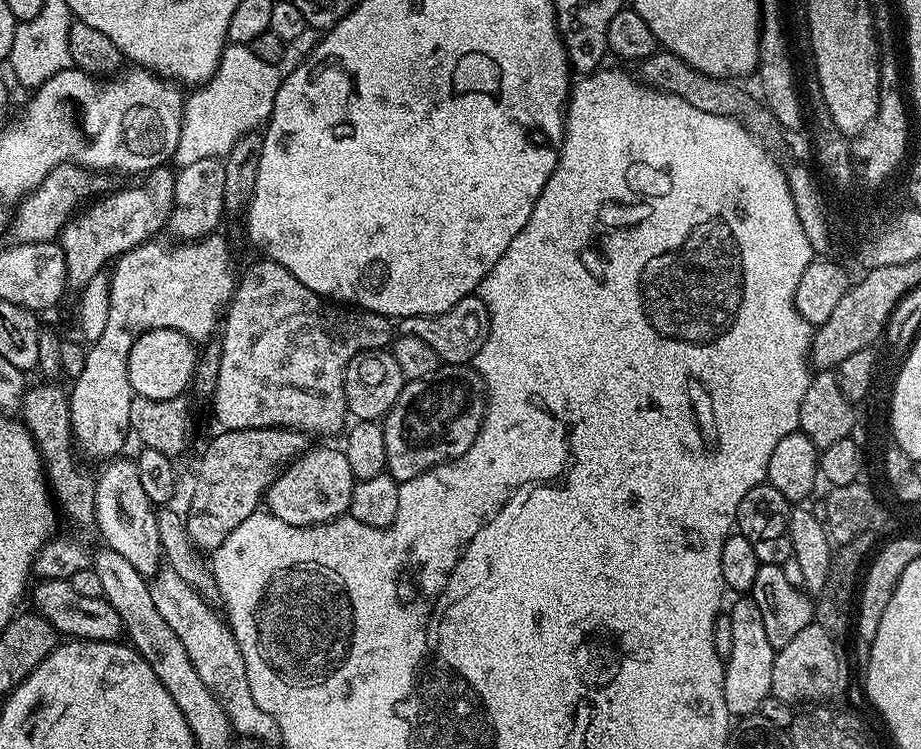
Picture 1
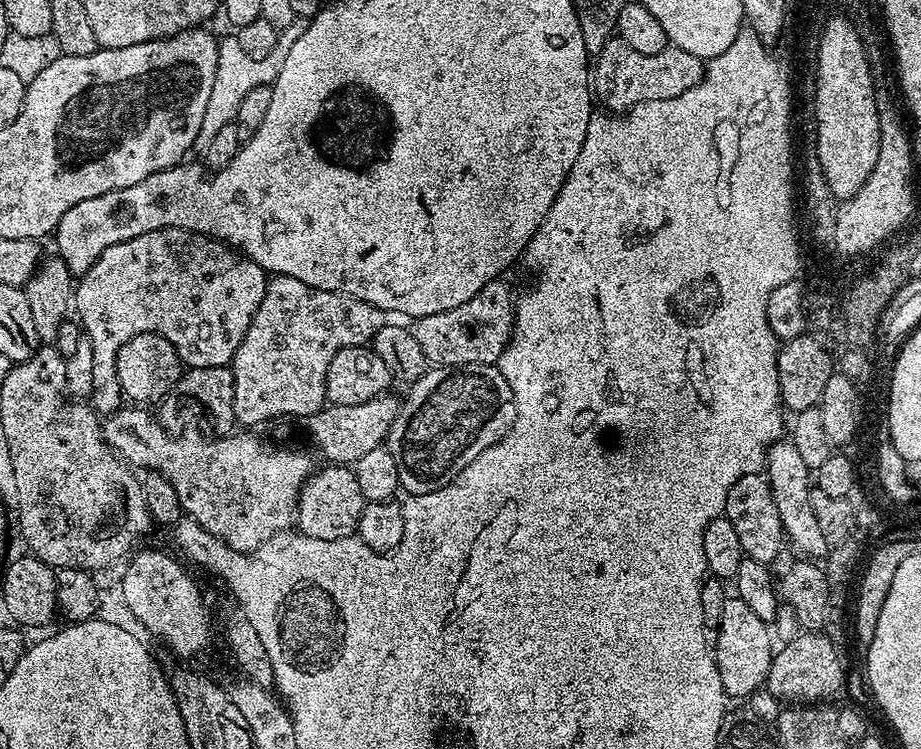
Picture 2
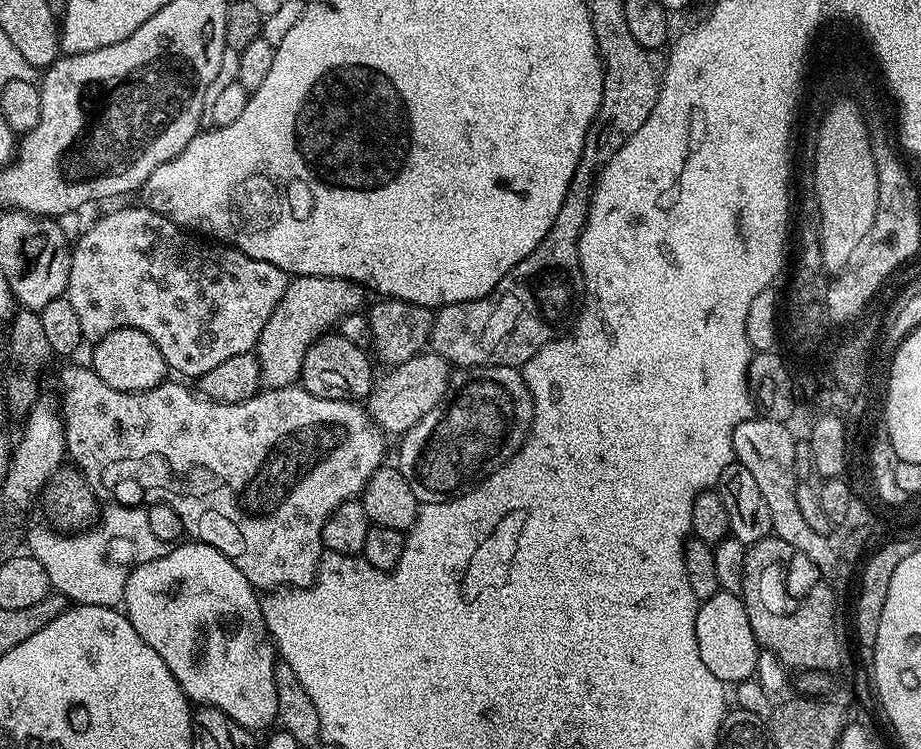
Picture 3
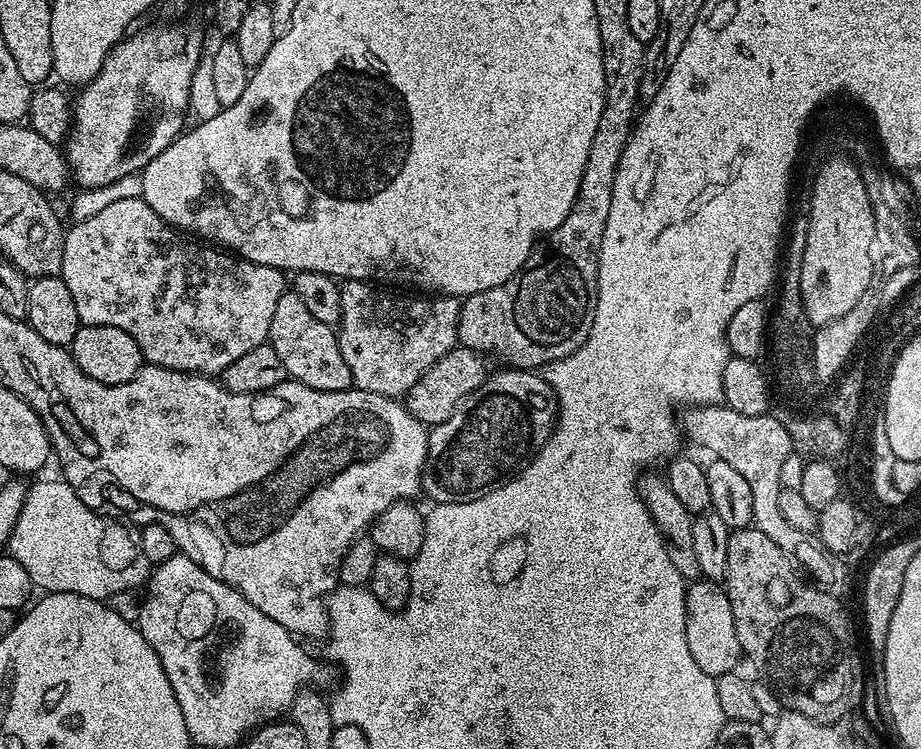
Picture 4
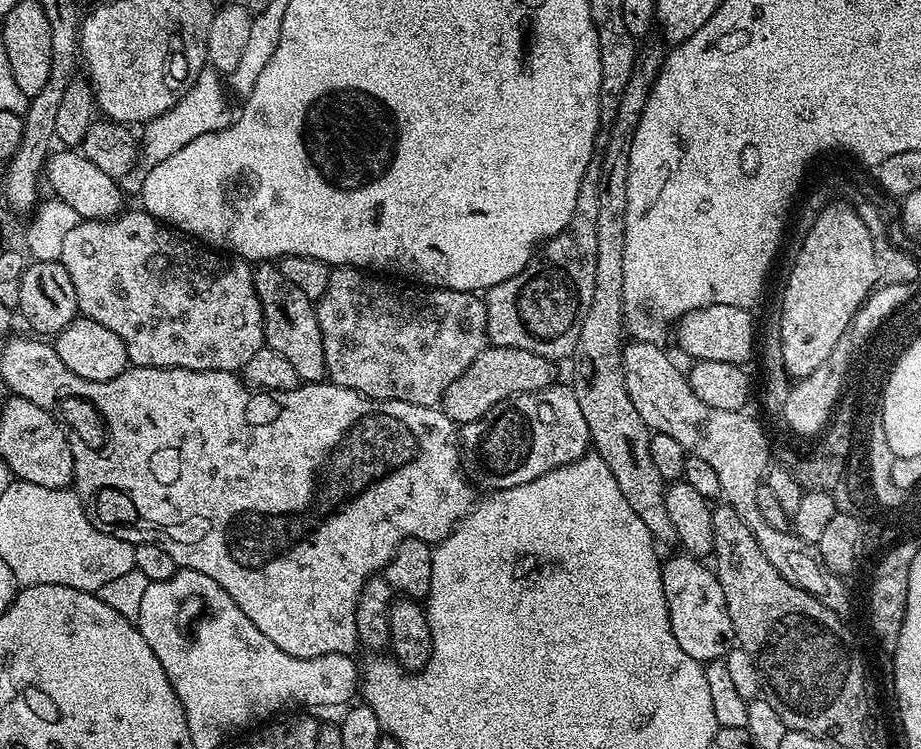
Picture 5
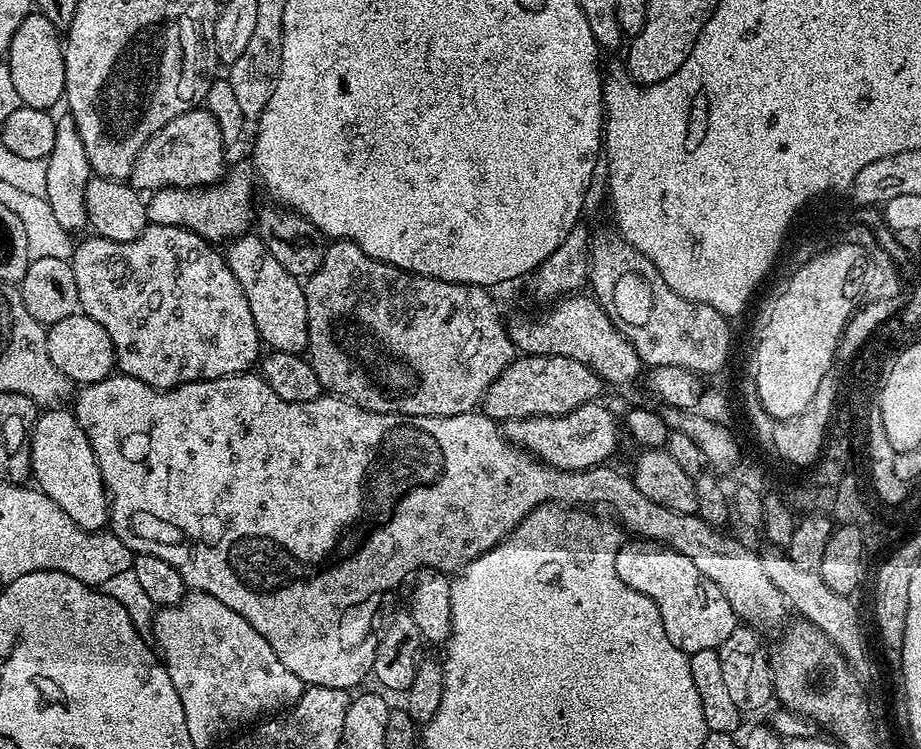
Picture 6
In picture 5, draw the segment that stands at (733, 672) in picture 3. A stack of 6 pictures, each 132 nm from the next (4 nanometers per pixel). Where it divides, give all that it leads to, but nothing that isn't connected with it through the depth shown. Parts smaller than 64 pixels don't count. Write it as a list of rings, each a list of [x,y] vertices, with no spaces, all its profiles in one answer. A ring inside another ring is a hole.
[[[679,554],[663,561],[662,588],[666,590],[666,606],[670,614],[670,630],[674,630],[674,638],[678,638],[678,646],[690,654],[690,658],[707,662],[727,657],[727,652],[734,648],[736,635],[730,622],[730,610],[726,610],[726,594],[722,594],[722,586],[718,582],[715,571],[708,568],[695,556]]]

